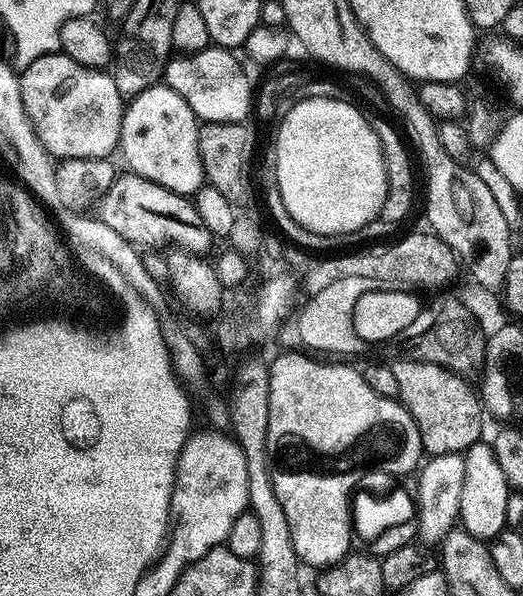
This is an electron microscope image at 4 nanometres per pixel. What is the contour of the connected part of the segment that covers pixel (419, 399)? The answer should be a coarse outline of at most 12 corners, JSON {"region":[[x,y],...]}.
{"region":[[394,360],[398,400],[428,456],[484,438],[485,408],[464,376]]}

